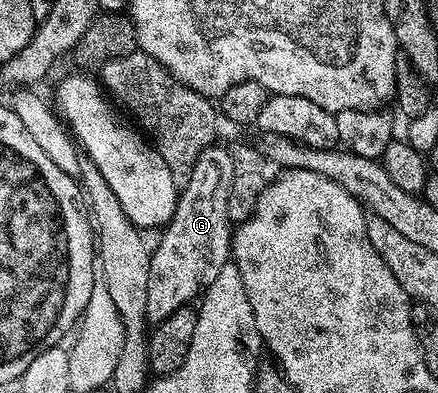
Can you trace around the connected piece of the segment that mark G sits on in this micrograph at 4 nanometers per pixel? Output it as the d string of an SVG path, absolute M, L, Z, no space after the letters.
M214 143L203 150L199 159L195 159L195 167L189 176L189 182L180 190L175 207L175 215L164 226L160 234L161 242L157 249L152 250L149 259L149 274L147 275L147 311L145 320L156 323L167 319L179 311L179 307L196 302L204 293L205 288L223 271L223 267L231 261L231 222L227 215L227 199L231 191L231 167L233 155L228 148L220 149L220 144Z

